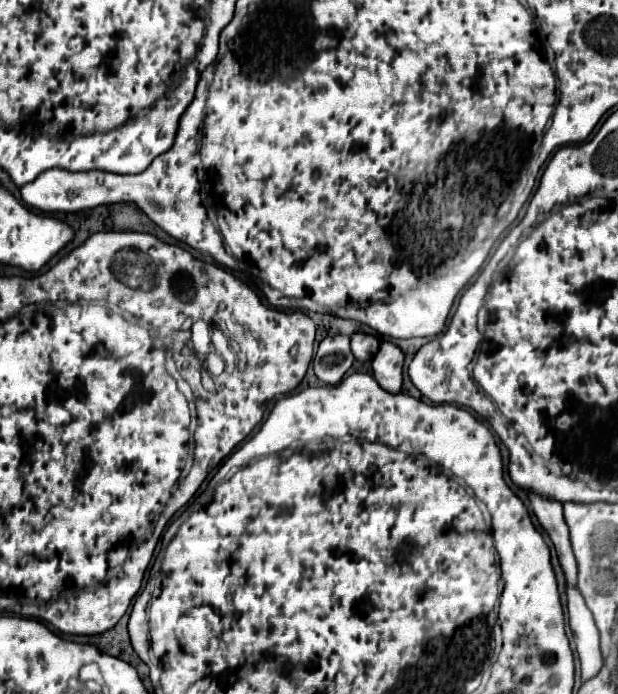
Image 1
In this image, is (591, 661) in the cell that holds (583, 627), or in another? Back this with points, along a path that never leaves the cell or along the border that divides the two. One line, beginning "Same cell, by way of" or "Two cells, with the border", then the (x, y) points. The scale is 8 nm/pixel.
Same cell, by way of (587, 644)

